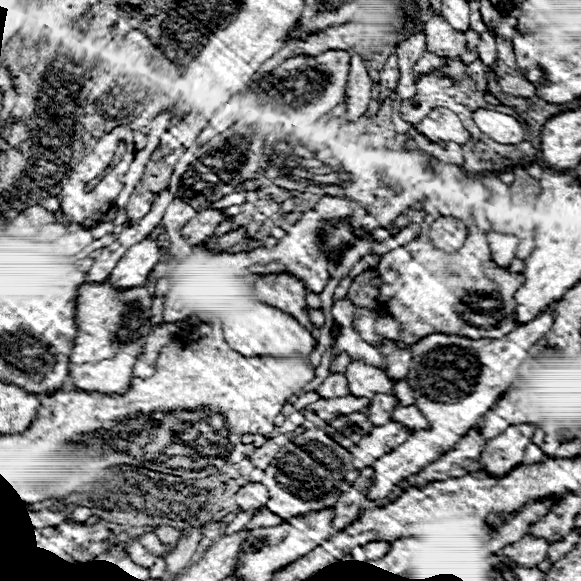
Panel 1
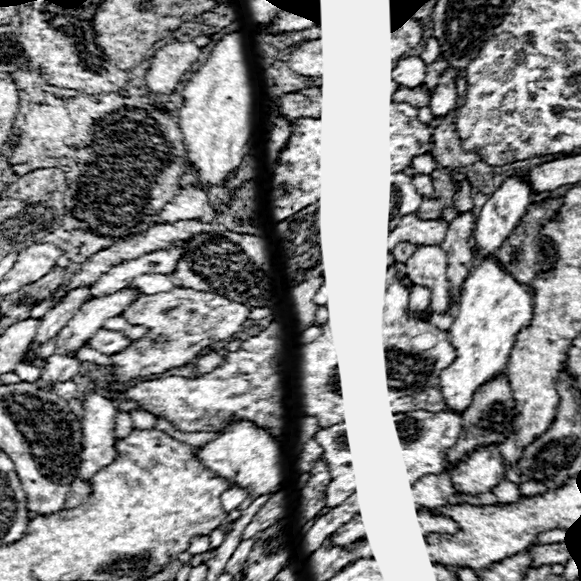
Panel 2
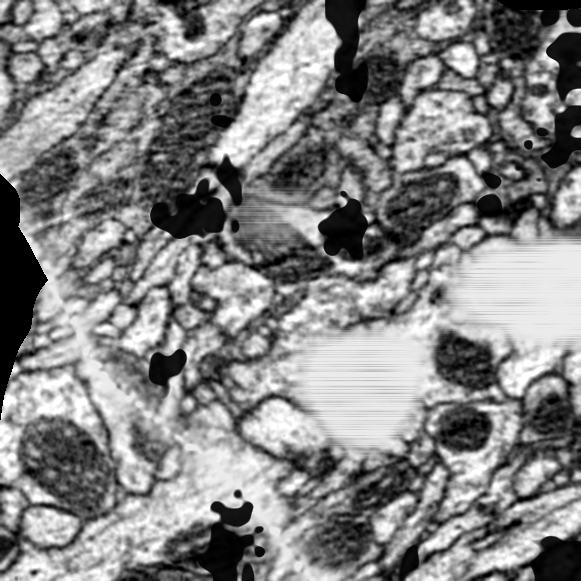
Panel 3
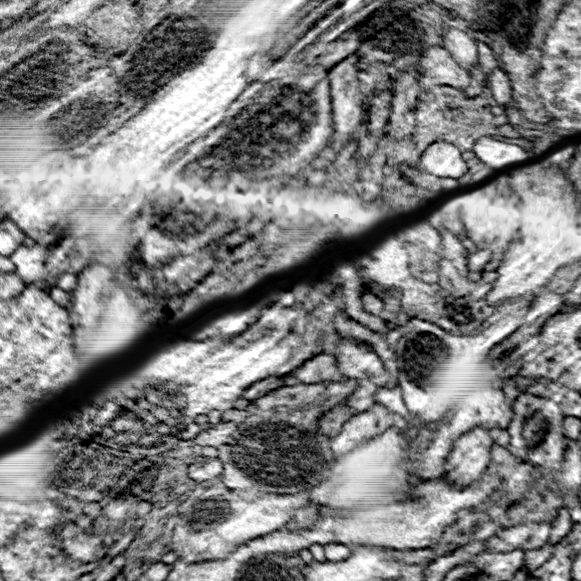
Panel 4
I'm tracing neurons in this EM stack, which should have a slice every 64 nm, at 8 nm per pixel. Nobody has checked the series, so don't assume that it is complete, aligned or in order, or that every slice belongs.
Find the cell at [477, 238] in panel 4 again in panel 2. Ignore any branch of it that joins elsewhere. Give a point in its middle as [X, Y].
[429, 266]

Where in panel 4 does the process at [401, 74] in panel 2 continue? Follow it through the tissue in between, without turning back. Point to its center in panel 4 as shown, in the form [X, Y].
[465, 52]

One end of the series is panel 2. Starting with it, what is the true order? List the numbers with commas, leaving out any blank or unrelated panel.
2, 3, 1, 4

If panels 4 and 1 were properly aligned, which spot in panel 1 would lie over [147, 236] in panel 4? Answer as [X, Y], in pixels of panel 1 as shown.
[171, 206]

